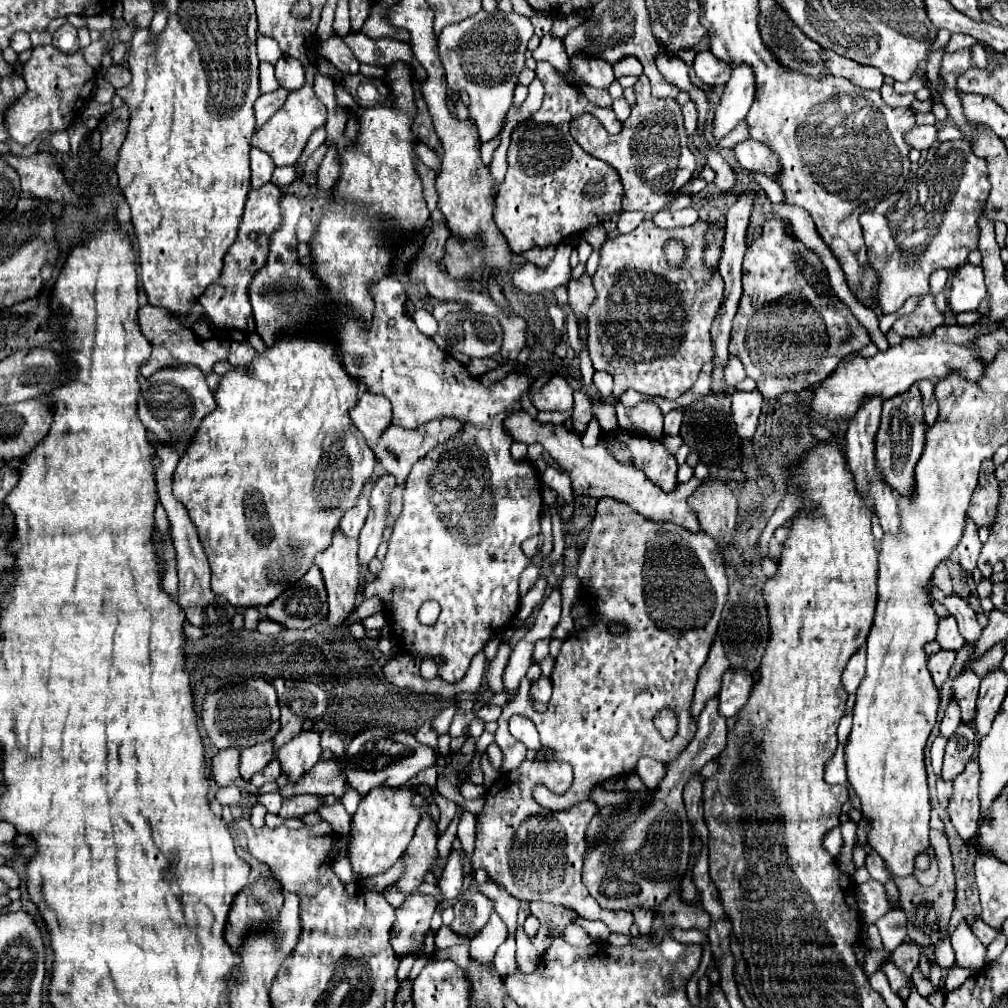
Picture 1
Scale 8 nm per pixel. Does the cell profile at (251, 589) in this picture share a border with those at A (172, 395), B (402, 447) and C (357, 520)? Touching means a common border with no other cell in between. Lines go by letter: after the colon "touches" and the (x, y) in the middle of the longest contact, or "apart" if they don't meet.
A: touches (201, 421)
B: touches (374, 455)
C: touches (349, 509)

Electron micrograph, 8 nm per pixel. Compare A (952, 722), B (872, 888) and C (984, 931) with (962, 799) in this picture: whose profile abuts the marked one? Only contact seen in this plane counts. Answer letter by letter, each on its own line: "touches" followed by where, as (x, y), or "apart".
A: apart
B: apart
C: apart

